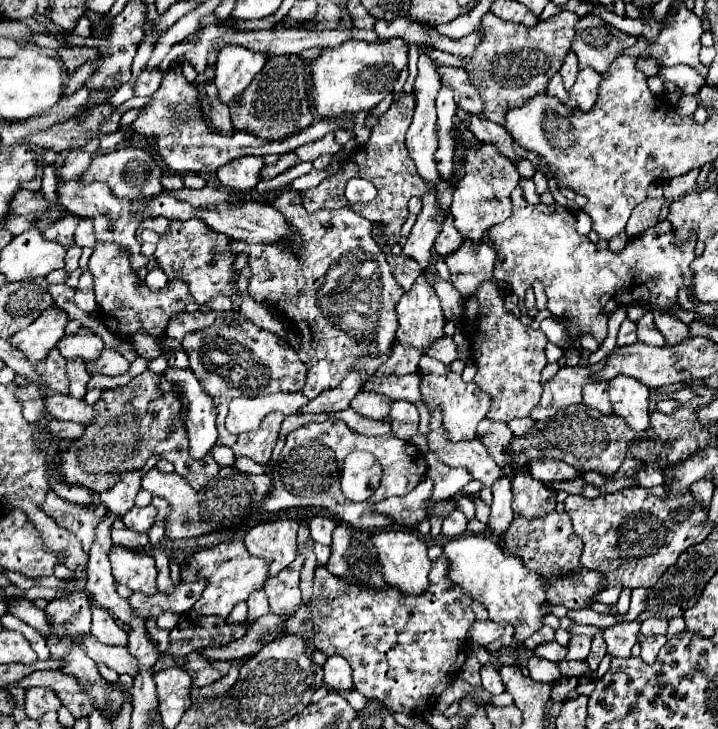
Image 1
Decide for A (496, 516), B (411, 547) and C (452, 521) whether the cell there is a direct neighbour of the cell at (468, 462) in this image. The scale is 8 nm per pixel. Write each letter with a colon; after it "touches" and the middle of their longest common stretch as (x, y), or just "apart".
A: touches (498, 480)
B: apart
C: apart

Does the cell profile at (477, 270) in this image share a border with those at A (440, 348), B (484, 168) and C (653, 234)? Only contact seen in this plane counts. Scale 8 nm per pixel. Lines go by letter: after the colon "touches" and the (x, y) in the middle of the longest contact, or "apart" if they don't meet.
A: apart
B: touches (472, 241)
C: touches (494, 265)

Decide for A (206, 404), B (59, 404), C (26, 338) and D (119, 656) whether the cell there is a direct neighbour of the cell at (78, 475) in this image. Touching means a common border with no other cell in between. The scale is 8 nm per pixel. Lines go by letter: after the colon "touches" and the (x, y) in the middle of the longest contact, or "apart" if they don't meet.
A: touches (188, 447)
B: touches (94, 417)
C: apart
D: apart

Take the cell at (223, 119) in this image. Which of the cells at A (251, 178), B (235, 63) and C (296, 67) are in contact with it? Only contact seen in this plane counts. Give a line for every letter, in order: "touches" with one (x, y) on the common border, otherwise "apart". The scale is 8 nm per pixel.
A: apart
B: touches (218, 94)
C: touches (231, 118)

